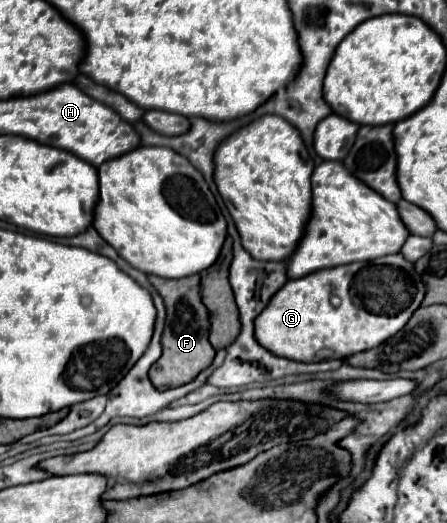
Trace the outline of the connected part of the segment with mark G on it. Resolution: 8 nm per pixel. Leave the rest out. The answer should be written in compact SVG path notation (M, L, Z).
M395 253L395 255L385 255L379 259L367 261L367 263L349 263L349 265L339 265L339 267L331 267L331 269L319 269L301 279L291 279L279 293L275 293L275 297L271 299L271 305L267 305L267 309L263 309L263 313L255 319L255 337L265 349L271 349L271 353L275 353L277 357L291 357L295 361L305 361L305 363L325 361L325 359L347 359L355 353L361 353L361 351L353 351L353 349L365 349L365 351L373 349L381 343L385 343L389 337L393 337L399 329L403 329L407 325L407 321L411 319L411 315L415 313L415 309L421 305L421 301L425 297L425 283L413 269L415 267L411 261L407 261L401 253Z

